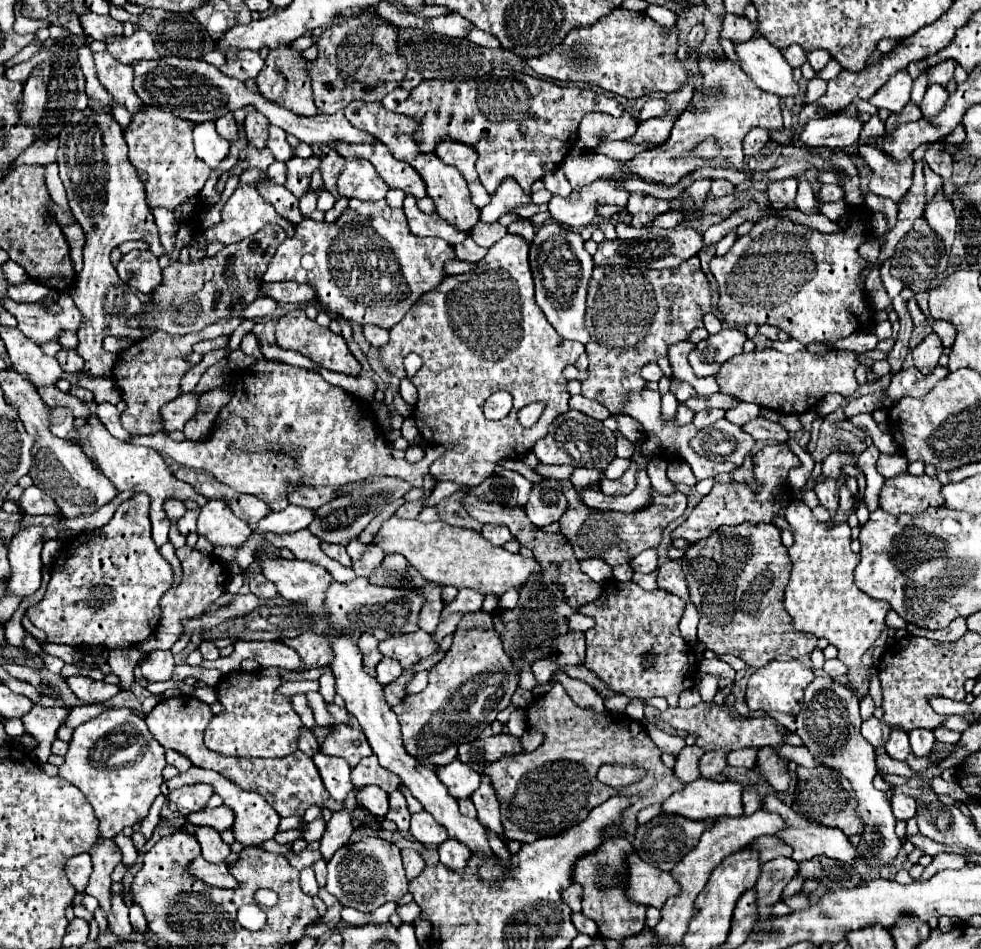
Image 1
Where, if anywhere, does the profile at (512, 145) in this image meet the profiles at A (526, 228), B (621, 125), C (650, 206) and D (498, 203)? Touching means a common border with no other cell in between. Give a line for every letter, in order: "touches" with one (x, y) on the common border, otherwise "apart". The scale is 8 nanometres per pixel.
A: apart
B: touches (595, 112)
C: apart
D: touches (516, 183)

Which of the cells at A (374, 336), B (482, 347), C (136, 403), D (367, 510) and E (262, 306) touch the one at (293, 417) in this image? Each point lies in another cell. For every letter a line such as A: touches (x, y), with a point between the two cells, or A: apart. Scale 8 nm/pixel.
A: apart
B: touches (435, 460)
C: touches (146, 434)
D: touches (393, 476)
E: apart

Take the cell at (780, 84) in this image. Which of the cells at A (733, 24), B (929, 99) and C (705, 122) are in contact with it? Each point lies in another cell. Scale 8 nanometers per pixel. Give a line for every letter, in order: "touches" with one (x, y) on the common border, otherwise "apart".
A: touches (744, 40)
B: apart
C: touches (756, 84)

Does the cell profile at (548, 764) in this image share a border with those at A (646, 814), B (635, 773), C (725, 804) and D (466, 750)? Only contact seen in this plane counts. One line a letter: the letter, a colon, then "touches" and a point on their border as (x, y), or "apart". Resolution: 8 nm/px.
A: touches (643, 808)
B: touches (622, 765)
C: touches (673, 793)
D: touches (499, 759)

